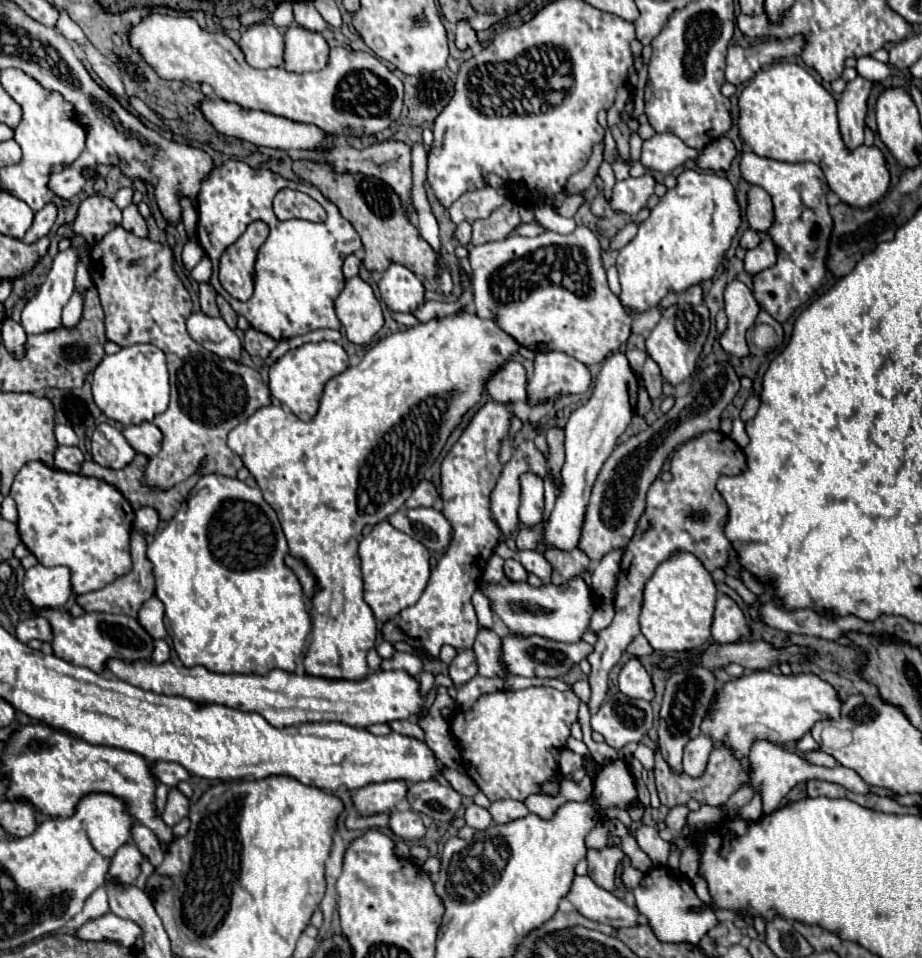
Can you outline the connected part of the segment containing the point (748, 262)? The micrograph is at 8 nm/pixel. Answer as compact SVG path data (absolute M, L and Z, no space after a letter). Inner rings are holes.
M764 237L756 249L748 249L744 257L744 269L750 275L756 275L776 263L776 247L774 243Z

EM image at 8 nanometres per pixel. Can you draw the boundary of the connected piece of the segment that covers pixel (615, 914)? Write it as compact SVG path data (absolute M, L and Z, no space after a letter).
M588 875L574 877L572 889L566 895L568 901L576 907L578 913L584 917L606 923L612 927L636 927L638 925L638 911L610 891L598 887Z

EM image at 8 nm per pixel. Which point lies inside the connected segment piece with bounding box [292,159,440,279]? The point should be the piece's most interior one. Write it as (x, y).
(376, 212)

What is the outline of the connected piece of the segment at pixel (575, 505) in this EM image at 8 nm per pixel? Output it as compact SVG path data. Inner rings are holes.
M624 353L610 355L602 363L602 371L594 381L594 389L588 403L578 407L566 423L566 443L564 443L566 463L562 467L562 491L558 491L556 507L550 515L550 521L546 523L544 541L548 547L570 551L578 545L592 485L604 461L614 451L616 439L624 433L630 419L634 417L636 395L638 395L638 381L626 355Z

